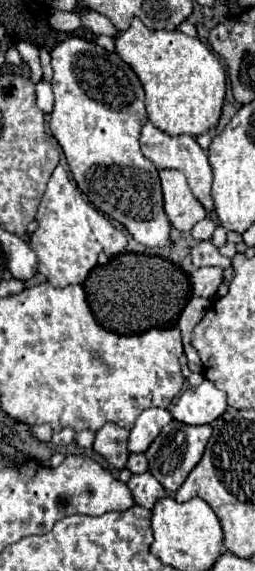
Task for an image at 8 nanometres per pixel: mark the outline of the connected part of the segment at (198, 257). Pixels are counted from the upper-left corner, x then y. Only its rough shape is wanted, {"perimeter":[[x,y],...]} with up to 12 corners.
{"perimeter":[[201,241],[191,249],[195,267],[230,267],[231,259],[219,249]]}

